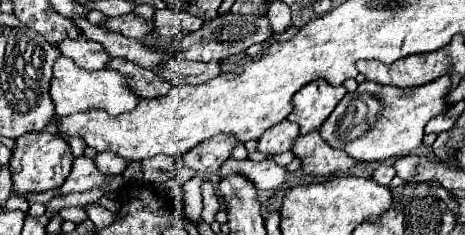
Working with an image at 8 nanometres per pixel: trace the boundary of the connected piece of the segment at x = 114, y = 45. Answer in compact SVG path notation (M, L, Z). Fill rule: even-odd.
M76 16L72 20L82 29L87 39L101 43L111 58L128 59L140 67L153 71L156 71L159 65L168 59L165 53L146 49L137 39L127 38L119 33L94 26L86 17Z

